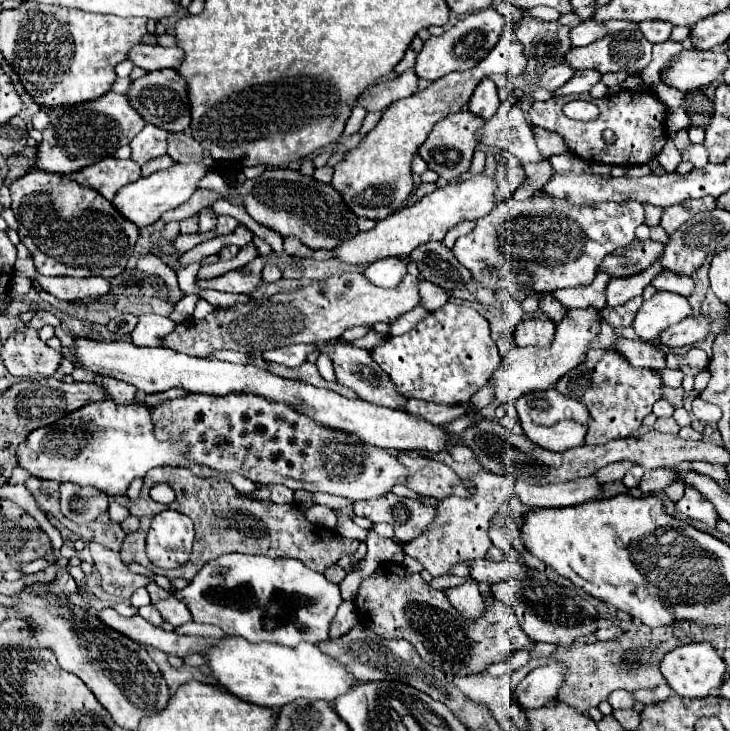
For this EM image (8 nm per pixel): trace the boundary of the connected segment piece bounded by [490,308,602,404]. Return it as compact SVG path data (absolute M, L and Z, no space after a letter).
M576 308L570 310L564 320L556 326L556 336L550 348L538 348L538 346L526 346L526 348L512 348L502 360L500 366L494 370L490 384L494 386L494 402L496 404L516 404L520 396L534 390L548 390L556 384L560 376L570 372L574 366L578 366L584 360L584 354L588 350L590 340L600 330L600 314L594 308Z

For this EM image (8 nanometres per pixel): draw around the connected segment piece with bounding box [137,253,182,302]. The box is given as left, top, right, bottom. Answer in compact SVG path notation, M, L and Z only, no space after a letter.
M147 253L138 260L137 268L147 276L158 276L164 280L170 297L178 302L181 297L181 290L178 286L176 273L165 265L157 256Z

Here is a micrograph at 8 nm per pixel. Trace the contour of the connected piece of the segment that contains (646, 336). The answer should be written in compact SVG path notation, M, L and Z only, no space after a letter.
M656 292L650 300L644 300L634 316L632 330L646 342L658 338L662 330L690 316L690 304L684 296L674 292Z

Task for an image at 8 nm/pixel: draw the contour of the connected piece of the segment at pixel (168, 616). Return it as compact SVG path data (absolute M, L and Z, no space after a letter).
M170 596L168 600L162 600L162 602L154 604L154 606L160 610L162 618L164 618L166 622L170 622L174 628L176 628L176 626L182 626L182 624L186 624L186 622L192 622L190 610L188 610L180 600L176 600L174 596Z

